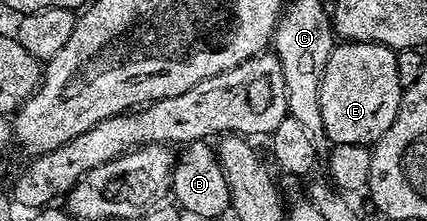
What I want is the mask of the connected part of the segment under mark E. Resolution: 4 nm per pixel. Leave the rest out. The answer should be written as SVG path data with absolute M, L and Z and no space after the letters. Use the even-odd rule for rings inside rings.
M341 42L333 48L320 73L323 130L330 145L372 146L395 122L403 91L396 60L397 52L386 44Z

